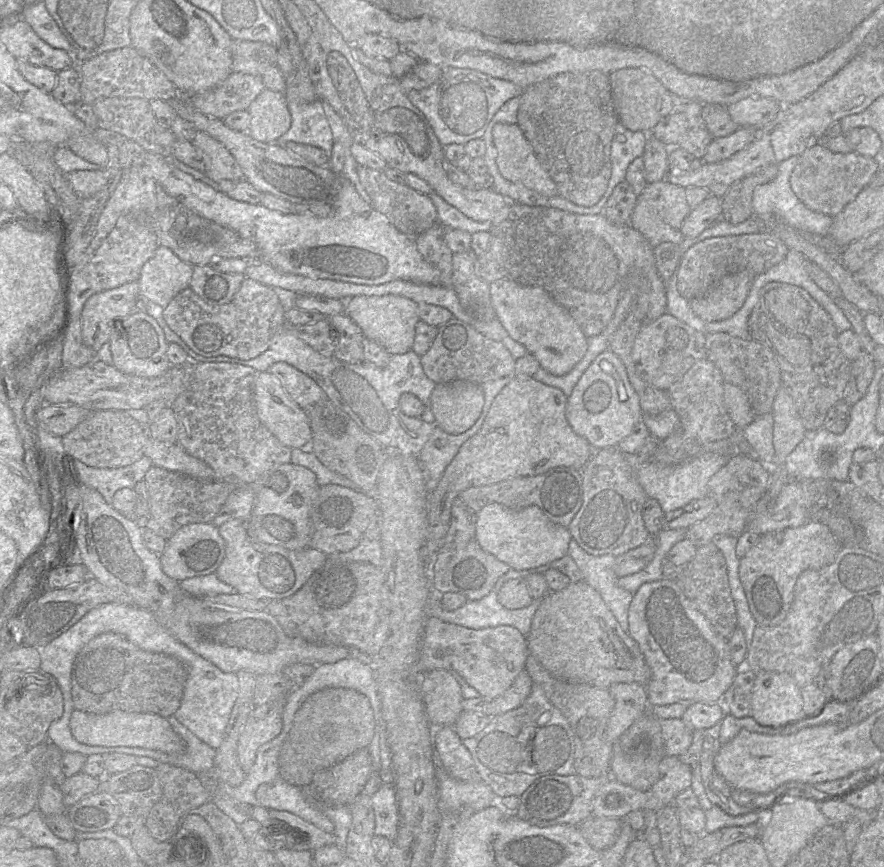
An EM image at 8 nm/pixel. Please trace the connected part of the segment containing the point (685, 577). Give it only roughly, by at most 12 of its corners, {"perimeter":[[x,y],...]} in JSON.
{"perimeter":[[710,541],[674,578],[729,642],[738,616],[726,560]]}

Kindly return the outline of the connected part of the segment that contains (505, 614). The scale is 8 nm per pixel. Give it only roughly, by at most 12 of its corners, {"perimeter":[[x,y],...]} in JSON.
{"perimeter":[[494,588],[453,611],[431,592],[429,615],[471,629],[509,625],[527,636],[540,600],[510,610]]}

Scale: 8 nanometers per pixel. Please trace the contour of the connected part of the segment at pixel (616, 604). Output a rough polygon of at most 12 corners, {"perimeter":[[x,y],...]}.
{"perimeter":[[573,539],[567,555],[628,633],[634,594],[618,585],[617,557],[588,554]]}

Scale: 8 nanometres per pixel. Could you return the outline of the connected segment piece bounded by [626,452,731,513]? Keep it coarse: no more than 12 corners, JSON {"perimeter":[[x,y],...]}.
{"perimeter":[[731,455],[669,466],[626,456],[648,498],[668,513],[707,497]]}

